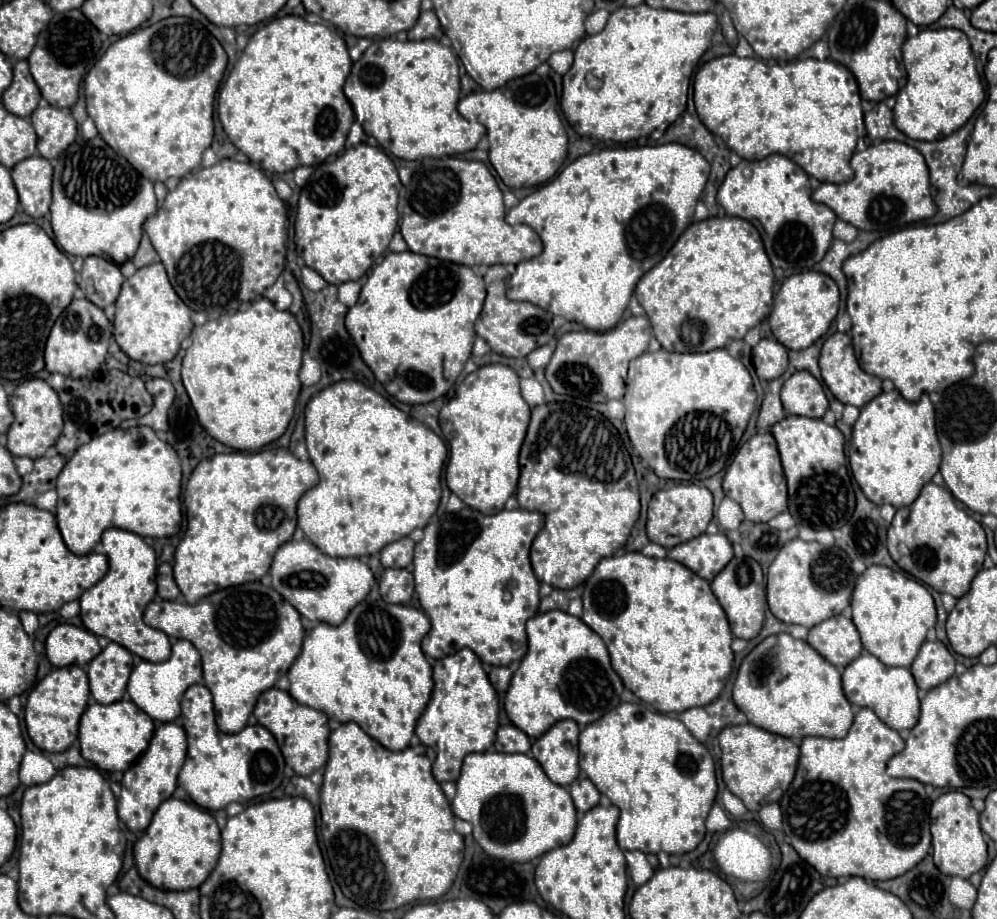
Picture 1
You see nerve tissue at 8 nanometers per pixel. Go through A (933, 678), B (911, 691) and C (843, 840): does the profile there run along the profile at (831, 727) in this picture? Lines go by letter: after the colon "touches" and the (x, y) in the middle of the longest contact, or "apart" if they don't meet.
A: apart
B: touches (844, 693)
C: touches (832, 738)

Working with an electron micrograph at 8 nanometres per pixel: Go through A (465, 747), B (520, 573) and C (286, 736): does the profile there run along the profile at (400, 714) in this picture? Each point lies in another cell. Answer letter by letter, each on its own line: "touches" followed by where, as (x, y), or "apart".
A: touches (428, 701)
B: touches (425, 634)
C: touches (309, 706)

